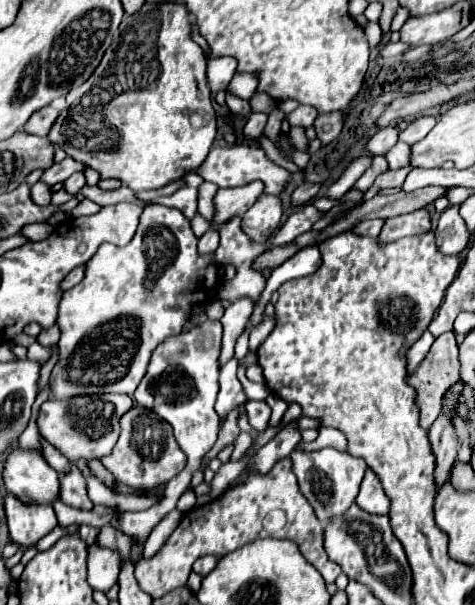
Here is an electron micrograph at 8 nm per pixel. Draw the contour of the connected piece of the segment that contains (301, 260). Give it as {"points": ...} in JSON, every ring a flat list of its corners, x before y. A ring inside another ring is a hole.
{"points":[[307,247,303,251,299,251,295,257,291,257,287,263,283,263,281,267,273,269,269,281,267,281,267,287,265,291,261,293,261,301,259,301,259,309,255,309,255,315,249,323,249,329,253,329,257,323,261,323,261,317,263,317,263,309,265,309,265,303,271,299,271,293,277,291,285,281,289,279,295,279,295,277,305,277,309,273,315,273,321,265,321,253,317,247]]}

